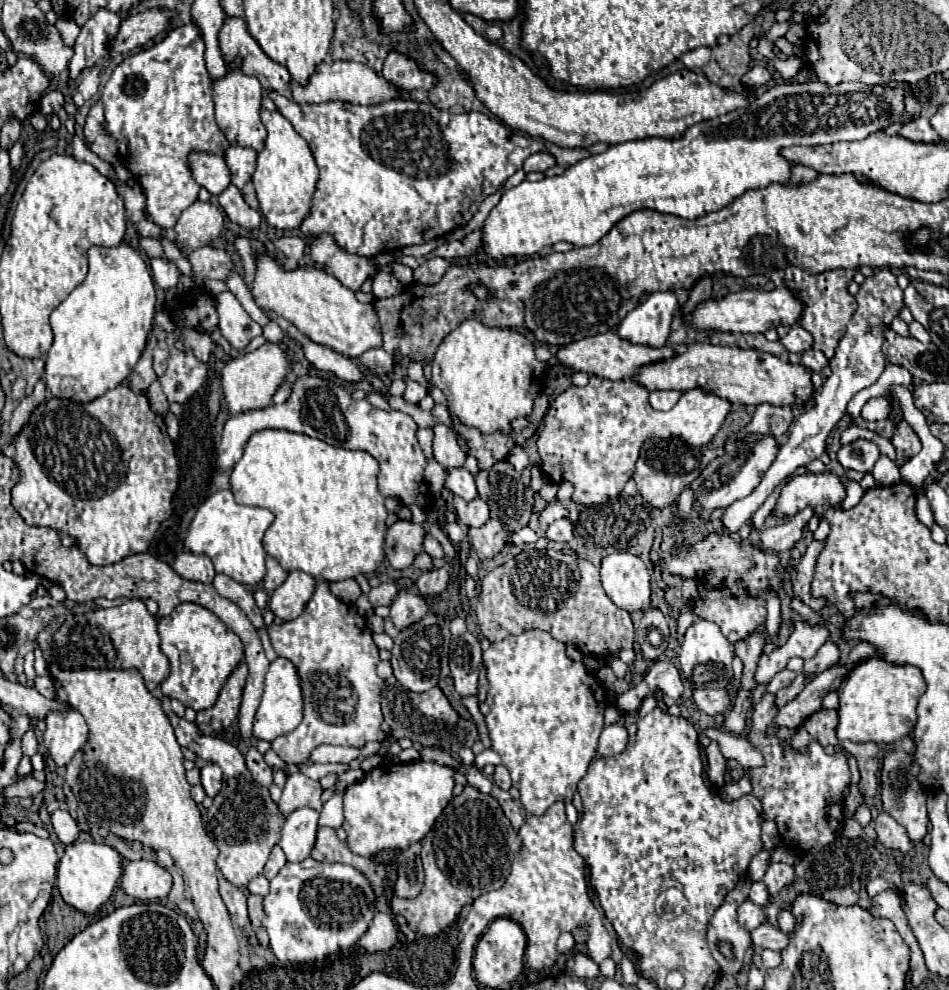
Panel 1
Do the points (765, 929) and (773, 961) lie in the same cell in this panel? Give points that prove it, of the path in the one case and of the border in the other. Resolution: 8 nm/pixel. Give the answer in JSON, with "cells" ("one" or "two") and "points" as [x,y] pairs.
{"cells":"two","points":[[759,951],[763,949],[770,949],[773,951],[781,952]]}

